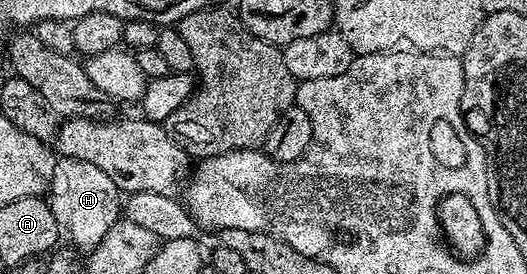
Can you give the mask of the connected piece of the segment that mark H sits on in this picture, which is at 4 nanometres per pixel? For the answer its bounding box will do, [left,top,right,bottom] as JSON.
[49,156,123,250]

